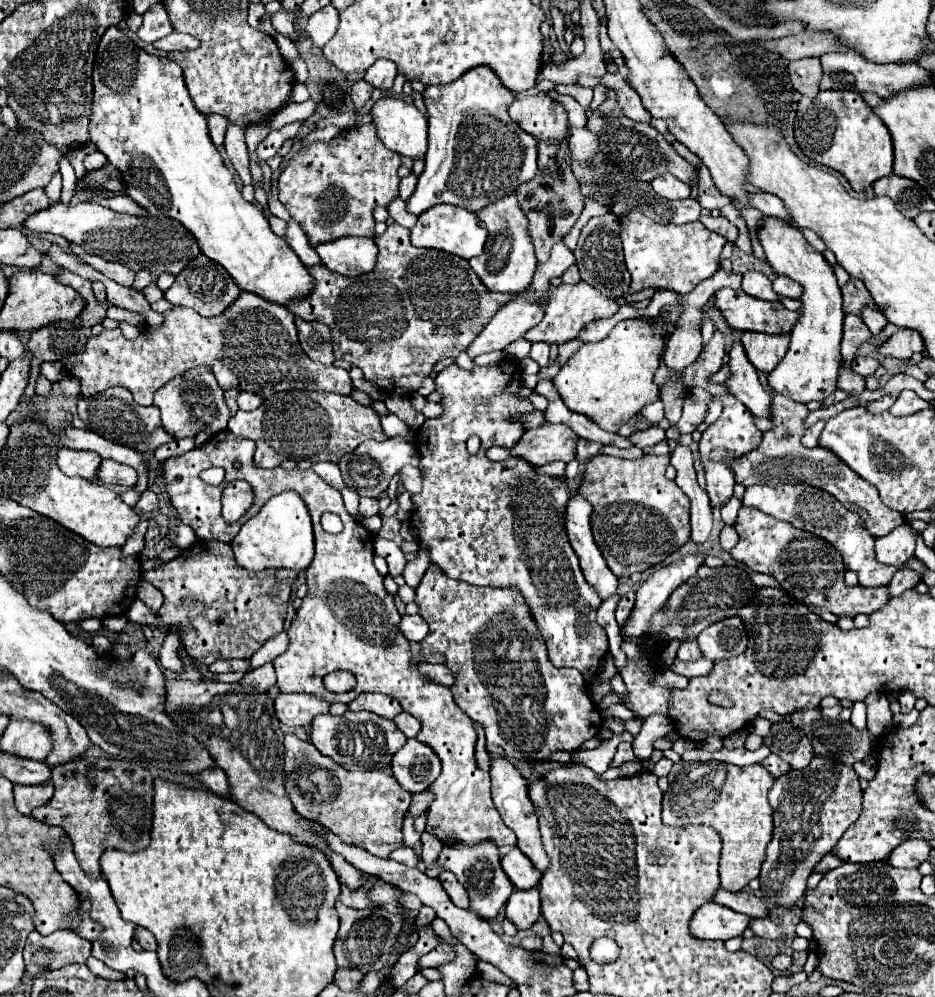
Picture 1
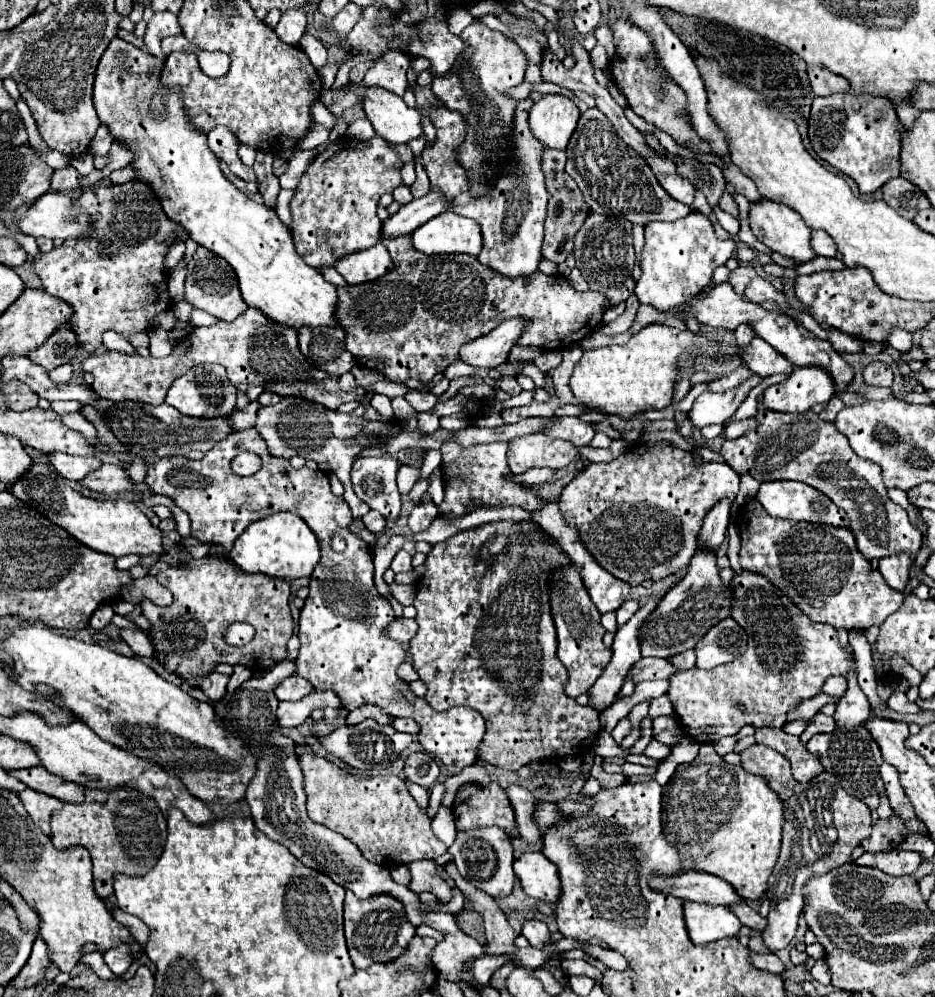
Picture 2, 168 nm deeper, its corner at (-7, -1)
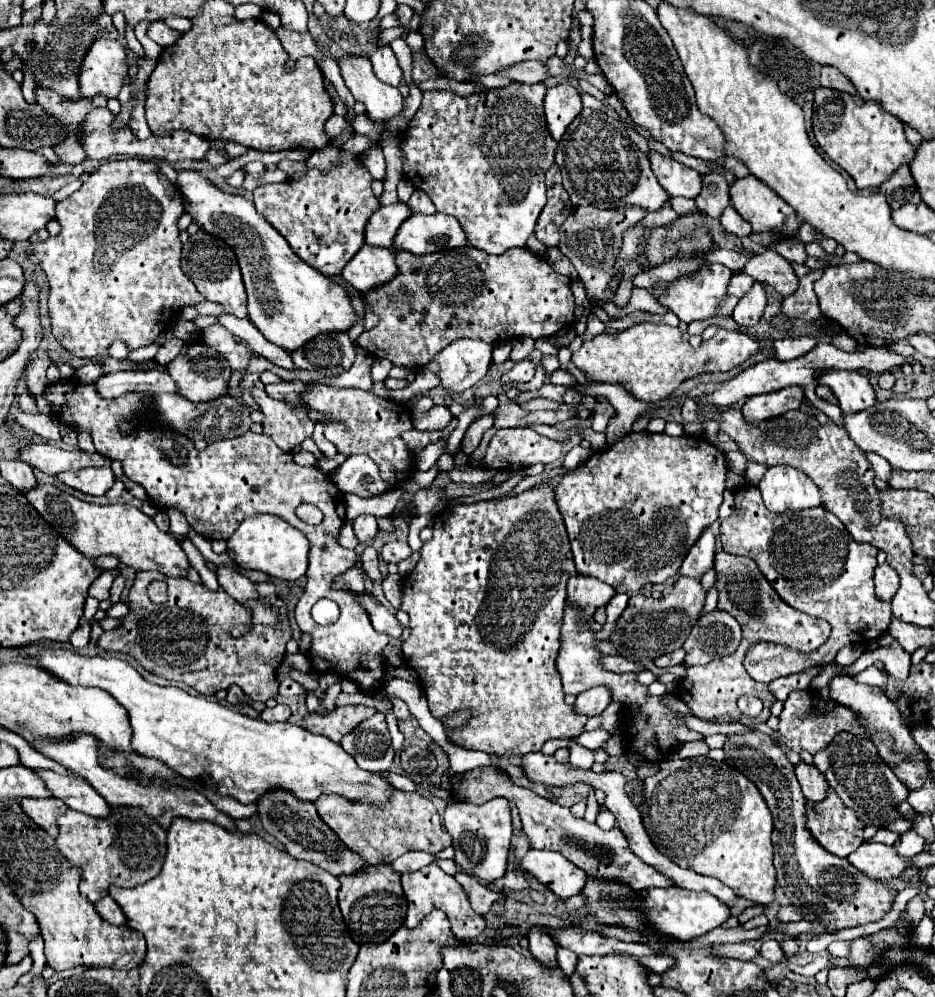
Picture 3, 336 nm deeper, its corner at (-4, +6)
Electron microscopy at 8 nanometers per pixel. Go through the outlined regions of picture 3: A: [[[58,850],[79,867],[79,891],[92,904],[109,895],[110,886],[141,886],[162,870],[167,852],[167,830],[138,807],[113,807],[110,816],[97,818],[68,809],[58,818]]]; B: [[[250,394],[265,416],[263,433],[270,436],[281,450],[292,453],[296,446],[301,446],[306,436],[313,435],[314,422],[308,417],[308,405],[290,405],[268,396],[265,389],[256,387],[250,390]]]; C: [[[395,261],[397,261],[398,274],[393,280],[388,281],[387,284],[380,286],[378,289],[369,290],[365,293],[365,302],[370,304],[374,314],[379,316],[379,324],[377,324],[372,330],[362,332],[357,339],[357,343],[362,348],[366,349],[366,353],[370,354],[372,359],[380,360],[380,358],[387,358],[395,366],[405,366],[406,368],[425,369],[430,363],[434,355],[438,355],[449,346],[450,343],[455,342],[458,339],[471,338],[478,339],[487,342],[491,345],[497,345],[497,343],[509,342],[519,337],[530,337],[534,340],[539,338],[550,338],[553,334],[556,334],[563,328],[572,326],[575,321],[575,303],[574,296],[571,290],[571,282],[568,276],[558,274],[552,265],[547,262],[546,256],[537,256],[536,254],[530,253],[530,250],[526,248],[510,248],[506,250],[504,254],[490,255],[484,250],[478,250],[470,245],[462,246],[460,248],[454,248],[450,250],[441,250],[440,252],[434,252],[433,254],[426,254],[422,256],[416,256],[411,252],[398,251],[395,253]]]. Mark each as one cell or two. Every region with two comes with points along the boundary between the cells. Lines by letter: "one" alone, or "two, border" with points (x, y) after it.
A: one
B: one
C: one

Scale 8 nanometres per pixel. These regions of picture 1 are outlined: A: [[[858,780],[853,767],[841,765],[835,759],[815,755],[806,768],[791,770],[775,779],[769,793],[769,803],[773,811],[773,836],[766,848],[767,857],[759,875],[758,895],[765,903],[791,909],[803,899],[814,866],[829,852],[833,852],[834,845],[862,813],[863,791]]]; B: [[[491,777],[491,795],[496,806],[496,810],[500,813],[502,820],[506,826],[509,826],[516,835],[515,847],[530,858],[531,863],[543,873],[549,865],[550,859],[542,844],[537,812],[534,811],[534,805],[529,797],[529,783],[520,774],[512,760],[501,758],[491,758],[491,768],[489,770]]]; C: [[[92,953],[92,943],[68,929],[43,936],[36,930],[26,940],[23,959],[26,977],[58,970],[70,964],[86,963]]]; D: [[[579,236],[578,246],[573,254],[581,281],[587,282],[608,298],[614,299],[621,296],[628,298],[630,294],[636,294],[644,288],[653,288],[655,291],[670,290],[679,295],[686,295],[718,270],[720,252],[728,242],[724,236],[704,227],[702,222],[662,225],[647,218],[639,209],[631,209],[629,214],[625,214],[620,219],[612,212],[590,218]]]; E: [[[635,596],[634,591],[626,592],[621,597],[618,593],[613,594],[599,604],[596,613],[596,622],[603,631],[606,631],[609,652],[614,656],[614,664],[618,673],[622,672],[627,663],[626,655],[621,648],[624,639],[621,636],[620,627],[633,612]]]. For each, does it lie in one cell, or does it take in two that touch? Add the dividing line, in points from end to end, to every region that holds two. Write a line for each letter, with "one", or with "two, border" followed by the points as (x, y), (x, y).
A: one
B: one
C: one
D: two, border (619, 219), (619, 236), (625, 267), (630, 276), (629, 291), (631, 293)
E: two, border (620, 597), (614, 610), (615, 619), (620, 625)

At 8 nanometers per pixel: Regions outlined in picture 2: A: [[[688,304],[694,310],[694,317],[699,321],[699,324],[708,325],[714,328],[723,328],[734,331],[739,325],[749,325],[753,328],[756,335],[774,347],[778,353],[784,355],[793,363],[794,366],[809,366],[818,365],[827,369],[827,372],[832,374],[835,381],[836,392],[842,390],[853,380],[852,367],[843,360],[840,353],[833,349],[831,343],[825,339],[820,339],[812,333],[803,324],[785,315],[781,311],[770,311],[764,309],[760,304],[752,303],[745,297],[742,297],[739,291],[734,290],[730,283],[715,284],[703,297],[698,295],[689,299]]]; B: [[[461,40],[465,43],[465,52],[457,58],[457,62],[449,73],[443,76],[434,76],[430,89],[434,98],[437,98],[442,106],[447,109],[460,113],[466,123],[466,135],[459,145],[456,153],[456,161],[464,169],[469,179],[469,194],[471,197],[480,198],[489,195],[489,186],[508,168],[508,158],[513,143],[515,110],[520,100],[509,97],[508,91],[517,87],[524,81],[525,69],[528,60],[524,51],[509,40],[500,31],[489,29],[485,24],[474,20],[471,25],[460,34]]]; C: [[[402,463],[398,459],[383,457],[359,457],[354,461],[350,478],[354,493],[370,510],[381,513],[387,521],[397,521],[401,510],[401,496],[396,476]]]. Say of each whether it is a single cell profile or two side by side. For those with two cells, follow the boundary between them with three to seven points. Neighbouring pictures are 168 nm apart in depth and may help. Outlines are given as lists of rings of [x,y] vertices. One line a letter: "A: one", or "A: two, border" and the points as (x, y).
A: one
B: one
C: one

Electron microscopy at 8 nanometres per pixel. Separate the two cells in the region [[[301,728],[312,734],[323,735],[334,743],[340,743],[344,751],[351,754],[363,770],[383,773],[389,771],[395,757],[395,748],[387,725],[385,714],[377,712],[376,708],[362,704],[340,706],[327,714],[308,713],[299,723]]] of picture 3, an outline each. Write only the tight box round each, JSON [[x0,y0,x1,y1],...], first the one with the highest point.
[[299,704,377,743],[339,712,395,773]]

